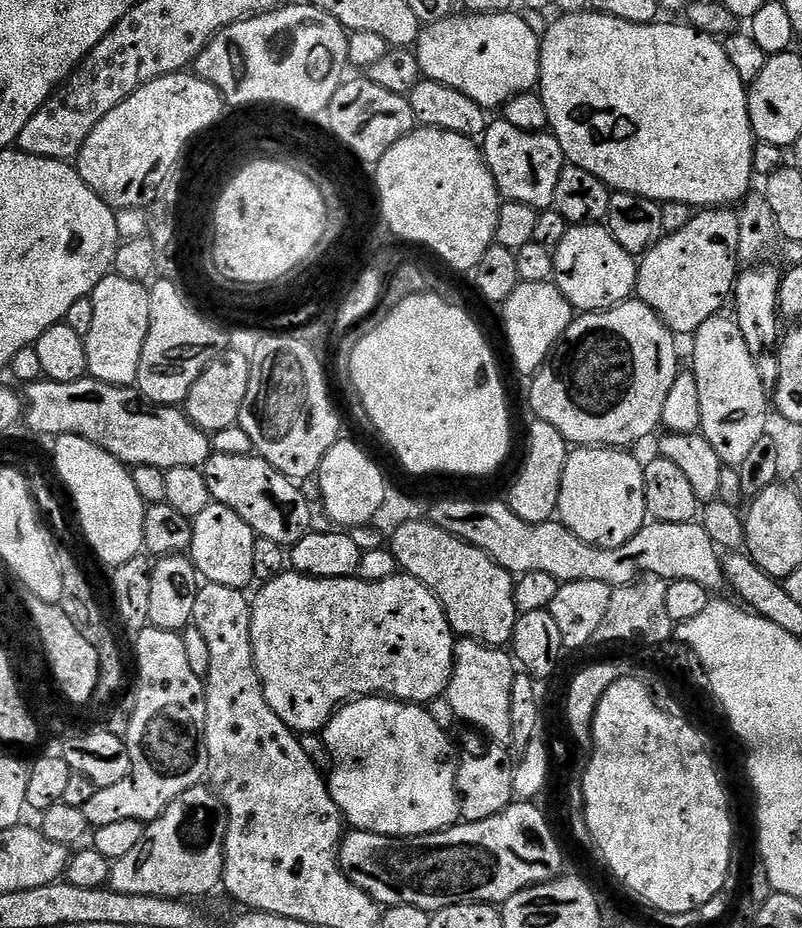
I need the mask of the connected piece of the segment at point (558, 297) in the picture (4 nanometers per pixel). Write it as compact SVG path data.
M521 282L510 294L508 301L502 306L504 312L504 332L508 335L508 348L512 351L512 360L516 363L516 368L525 378L531 377L540 371L545 364L549 363L552 347L559 345L564 339L566 330L574 319L574 309L572 303L567 300L552 282Z

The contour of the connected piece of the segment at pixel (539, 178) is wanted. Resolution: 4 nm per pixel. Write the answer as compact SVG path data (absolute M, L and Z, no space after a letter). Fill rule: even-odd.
M503 118L489 123L482 137L484 160L490 174L494 174L496 189L504 200L526 202L526 206L537 210L548 210L554 205L554 190L558 190L558 174L562 174L564 151L555 136L547 131L527 132L510 126Z

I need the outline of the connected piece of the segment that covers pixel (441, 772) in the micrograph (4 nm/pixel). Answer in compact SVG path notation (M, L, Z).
M379 694L349 700L332 713L322 735L332 759L328 789L341 816L355 831L425 836L460 820L460 795L456 793L458 756L452 753L449 733L430 718L427 707Z

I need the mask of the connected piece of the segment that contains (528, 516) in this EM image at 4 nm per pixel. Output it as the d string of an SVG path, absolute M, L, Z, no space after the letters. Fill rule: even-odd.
M533 419L528 428L528 453L524 456L524 465L506 495L506 502L522 518L522 522L535 524L549 523L557 515L560 507L560 491L562 490L562 474L568 461L570 445L567 440L550 426L550 422Z

